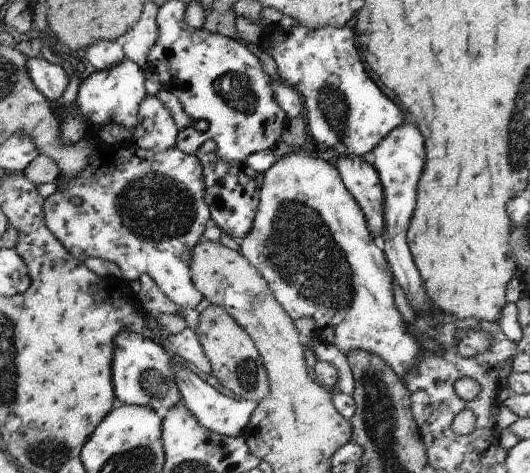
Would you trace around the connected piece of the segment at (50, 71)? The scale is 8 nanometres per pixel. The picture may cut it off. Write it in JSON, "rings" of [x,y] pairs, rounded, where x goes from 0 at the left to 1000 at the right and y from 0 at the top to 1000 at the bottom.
{"rings":[[[85,118],[55,123],[57,156],[64,173],[98,216],[117,211],[134,171],[132,154],[117,140]]]}

